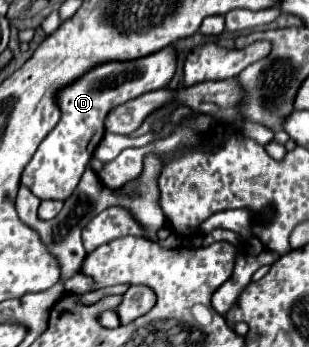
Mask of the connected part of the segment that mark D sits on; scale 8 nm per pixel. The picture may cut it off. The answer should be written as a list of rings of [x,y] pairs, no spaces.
[[[169,45],[169,49],[161,49],[149,57],[139,57],[137,61],[105,61],[105,65],[95,65],[77,81],[59,89],[55,99],[61,109],[61,119],[41,141],[33,159],[23,169],[21,185],[33,191],[39,199],[67,199],[87,169],[97,143],[103,139],[107,113],[147,91],[165,89],[173,79],[175,69],[177,51]]]

